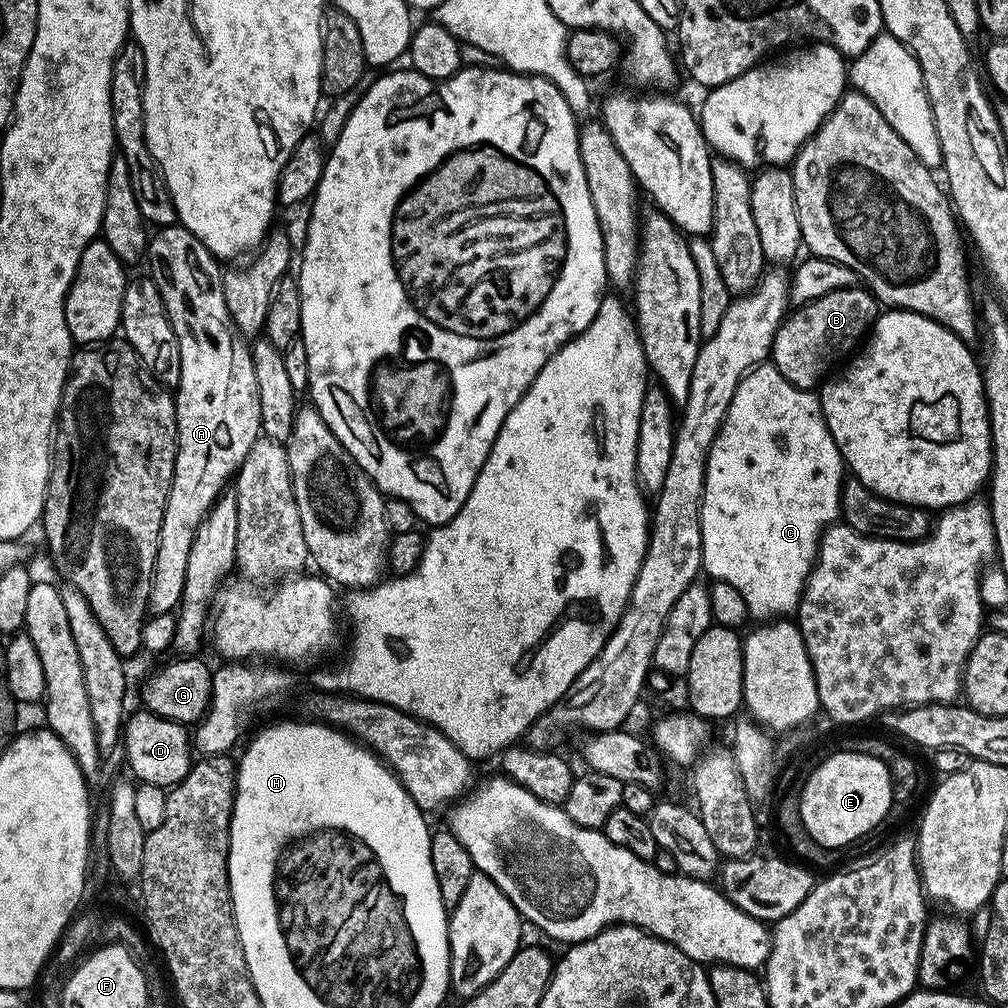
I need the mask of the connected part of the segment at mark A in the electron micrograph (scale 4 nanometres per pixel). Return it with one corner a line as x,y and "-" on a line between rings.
179,223
160,226
151,233
148,241
148,250
146,253
146,265
150,271
150,279
155,282
158,294
164,303
164,309
168,315
170,326
176,335
176,341
180,347
180,382
175,385
174,399
176,402
176,465
174,466
174,474
172,475
172,485
168,491
168,505
164,511
162,518
162,530
160,531
160,545
158,546
158,558
154,562
154,574
150,582
150,598
148,599
149,613
154,617
164,616
167,612
175,613
180,607
180,599
184,593
186,586
186,566
190,562
190,546
194,542
194,534
198,530
198,526
202,522
205,514
214,506
214,502
220,497
220,493
229,487
230,481
240,470
240,463
246,458
246,454
250,454
250,446
254,446
254,442
261,439
260,430
260,403
258,402
258,382
254,378
254,370
252,369
251,359
244,358
241,362
236,357
236,340
237,333
232,327
232,319
226,310
226,298
224,297
224,278
222,275
221,261
213,256
210,250
206,250
206,246
202,246
202,242
198,242
198,238
194,238
194,234
190,234
190,230
180,227

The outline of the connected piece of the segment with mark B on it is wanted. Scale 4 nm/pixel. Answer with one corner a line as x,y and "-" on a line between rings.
853,286
834,290
814,302
797,307
795,311
776,332
770,363
786,382
812,390
833,371
831,368
856,343
859,345
865,339
878,315
878,301
867,287

